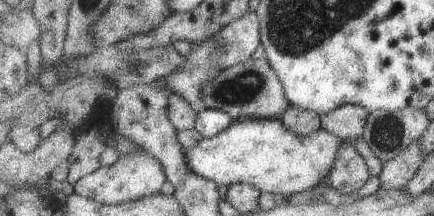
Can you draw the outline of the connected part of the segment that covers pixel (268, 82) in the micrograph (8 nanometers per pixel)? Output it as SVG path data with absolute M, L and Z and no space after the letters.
M268 58L248 59L246 62L225 68L203 84L203 101L206 108L226 111L235 121L252 117L282 118L291 107L285 86Z

